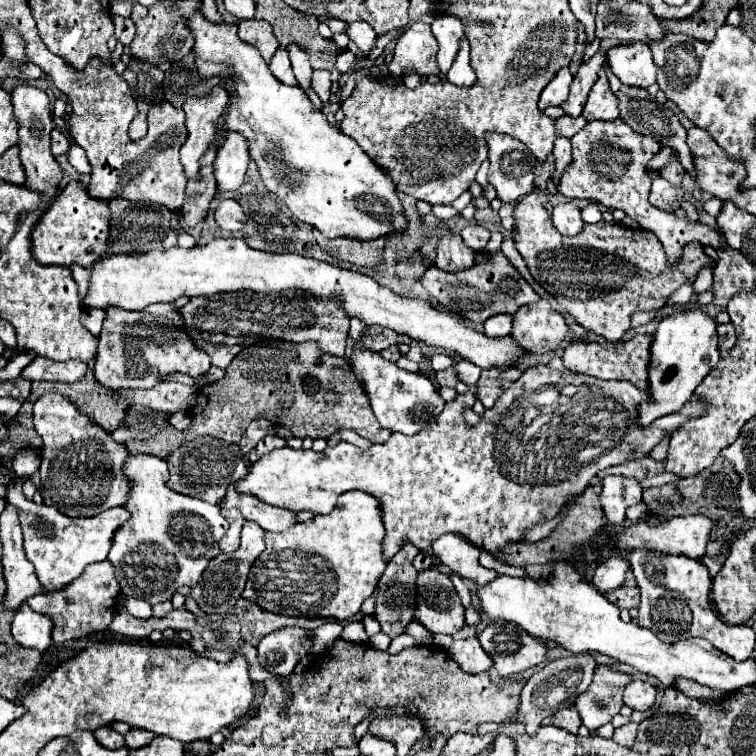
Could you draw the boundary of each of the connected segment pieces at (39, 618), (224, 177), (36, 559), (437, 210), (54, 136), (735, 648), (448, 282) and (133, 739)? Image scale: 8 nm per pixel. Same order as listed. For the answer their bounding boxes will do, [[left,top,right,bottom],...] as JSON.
[[11,602,51,650],[215,130,251,192],[7,478,131,592],[433,204,459,220],[51,130,69,158],[629,550,755,662],[421,252,539,324],[125,728,155,750]]

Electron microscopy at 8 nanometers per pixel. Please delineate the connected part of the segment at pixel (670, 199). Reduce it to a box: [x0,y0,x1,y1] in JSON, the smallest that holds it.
[649,176,685,212]

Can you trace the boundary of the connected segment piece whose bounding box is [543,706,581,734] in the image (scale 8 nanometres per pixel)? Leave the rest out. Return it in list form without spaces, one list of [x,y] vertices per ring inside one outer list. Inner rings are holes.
[[[565,706],[565,708],[557,710],[557,714],[551,714],[549,718],[545,718],[543,724],[557,726],[557,728],[563,728],[563,730],[577,734],[577,730],[581,726],[581,718],[579,718],[579,712],[575,706]]]

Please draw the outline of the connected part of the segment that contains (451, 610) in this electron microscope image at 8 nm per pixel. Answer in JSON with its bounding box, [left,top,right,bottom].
[417,568,465,634]

